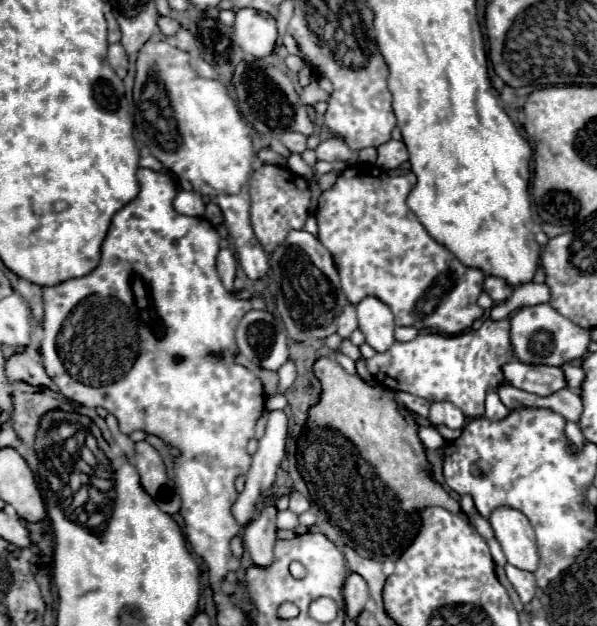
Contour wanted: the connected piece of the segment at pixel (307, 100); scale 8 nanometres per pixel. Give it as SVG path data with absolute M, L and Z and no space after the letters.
M312 81L308 87L302 87L298 95L300 95L300 103L302 103L302 105L316 105L318 101L322 101L322 99L326 101L326 99L328 99L326 91L320 89L318 81Z

